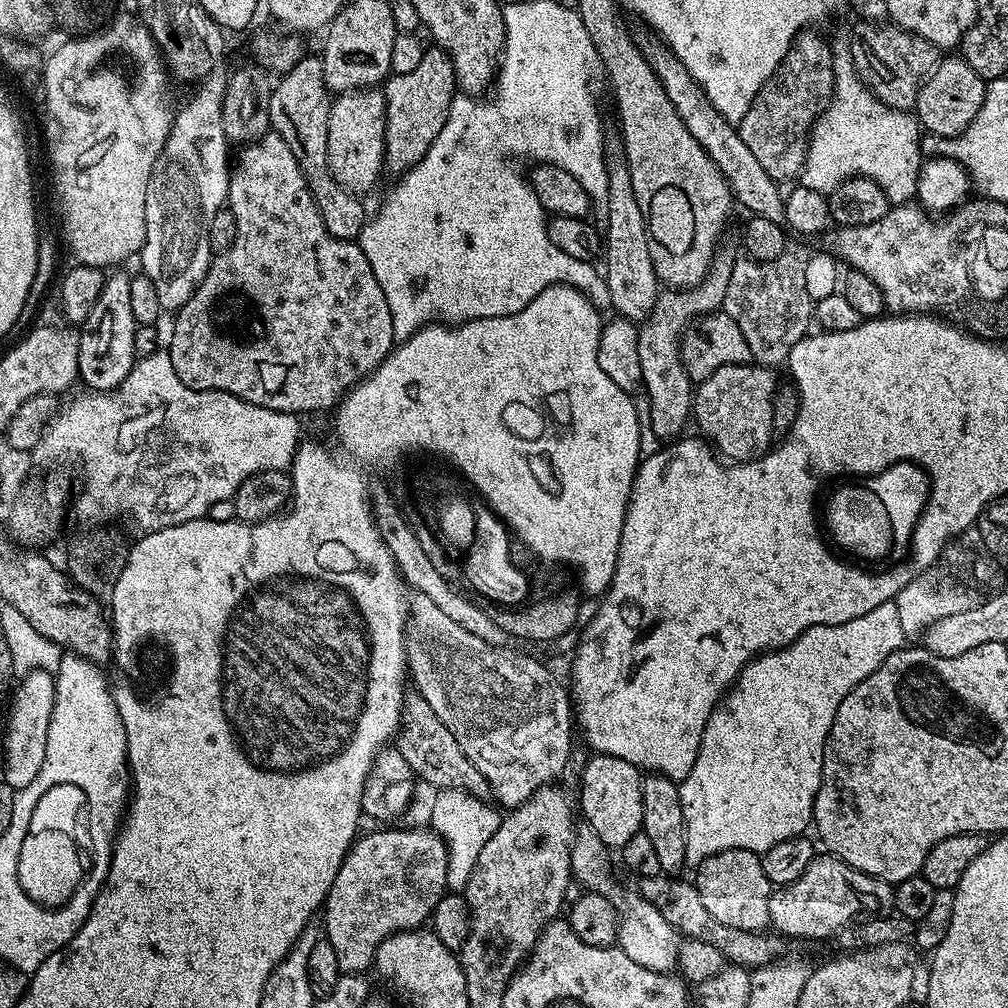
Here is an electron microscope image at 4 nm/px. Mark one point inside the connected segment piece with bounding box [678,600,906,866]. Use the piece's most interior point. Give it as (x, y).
(754, 782)

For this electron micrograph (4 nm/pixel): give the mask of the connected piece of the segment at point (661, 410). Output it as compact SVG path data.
M721 247L700 284L687 290L661 291L656 297L654 310L639 325L638 358L642 361L644 379L642 392L648 395L646 420L657 441L675 441L683 433L680 431L690 424L694 412L694 382L686 374L686 366L680 357L680 340L687 328L701 316L723 309L726 286L730 286L730 274L735 265L731 250Z

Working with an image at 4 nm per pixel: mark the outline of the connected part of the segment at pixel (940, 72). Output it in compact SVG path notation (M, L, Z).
M959 55L941 59L940 65L926 78L916 95L914 115L921 129L933 136L957 136L974 122L978 110L982 110L986 81Z

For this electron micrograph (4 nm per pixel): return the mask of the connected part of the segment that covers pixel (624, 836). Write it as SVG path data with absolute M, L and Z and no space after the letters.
M599 754L591 758L580 776L578 808L584 811L583 823L598 834L600 841L610 850L618 850L641 832L643 826L642 772L630 762L622 762L622 758Z

